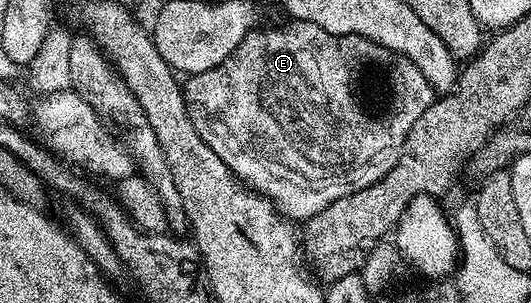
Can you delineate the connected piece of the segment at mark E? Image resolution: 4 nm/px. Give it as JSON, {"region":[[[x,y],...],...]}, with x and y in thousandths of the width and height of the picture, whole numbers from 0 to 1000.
{"region":[[[561,69],[540,76],[537,89],[503,89],[497,102],[473,99],[435,185],[424,188],[405,224],[358,251],[350,264],[354,274],[343,277],[345,330],[352,337],[352,370],[371,422],[371,439],[379,439],[379,465],[386,465],[386,479],[394,479],[394,492],[401,492],[401,505],[409,505],[409,518],[416,518],[416,531],[431,545],[431,558],[450,594],[463,604],[475,630],[486,630],[510,660],[542,723],[576,729],[605,703],[612,677],[627,677],[627,663],[657,637],[672,637],[725,584],[725,571],[740,558],[763,479],[770,426],[778,426],[785,386],[793,386],[793,373],[800,373],[800,360],[808,360],[808,347],[819,337],[823,304],[800,254],[800,241],[793,241],[793,228],[785,228],[785,215],[778,215],[778,201],[770,201],[770,188],[755,175],[725,162],[718,145],[678,116],[629,116],[605,96],[605,83]]]}

